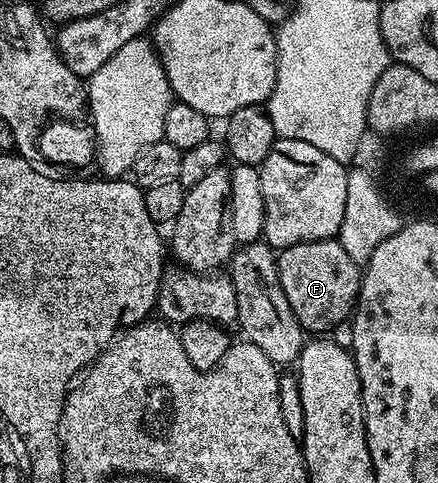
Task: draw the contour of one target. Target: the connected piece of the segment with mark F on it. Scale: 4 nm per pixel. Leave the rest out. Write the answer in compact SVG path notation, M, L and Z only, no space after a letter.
M340 239L303 242L290 248L282 248L276 253L279 282L290 302L295 318L309 334L329 334L332 328L350 319L357 302L357 291L361 289L362 269L353 261L351 254L343 250Z

